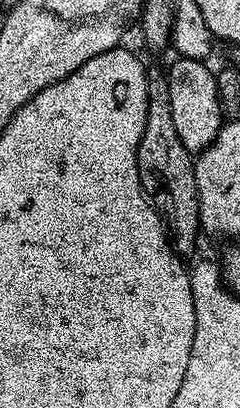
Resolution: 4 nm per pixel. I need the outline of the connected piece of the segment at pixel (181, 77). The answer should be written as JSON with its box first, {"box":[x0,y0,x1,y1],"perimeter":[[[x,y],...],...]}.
{"box":[168,56,224,152],"perimeter":[[[181,56],[175,59],[170,70],[168,69],[172,121],[176,123],[180,144],[184,144],[184,148],[192,152],[201,152],[210,147],[212,140],[216,140],[224,121],[222,101],[218,95],[218,79],[215,71],[210,71],[206,62]]]}

